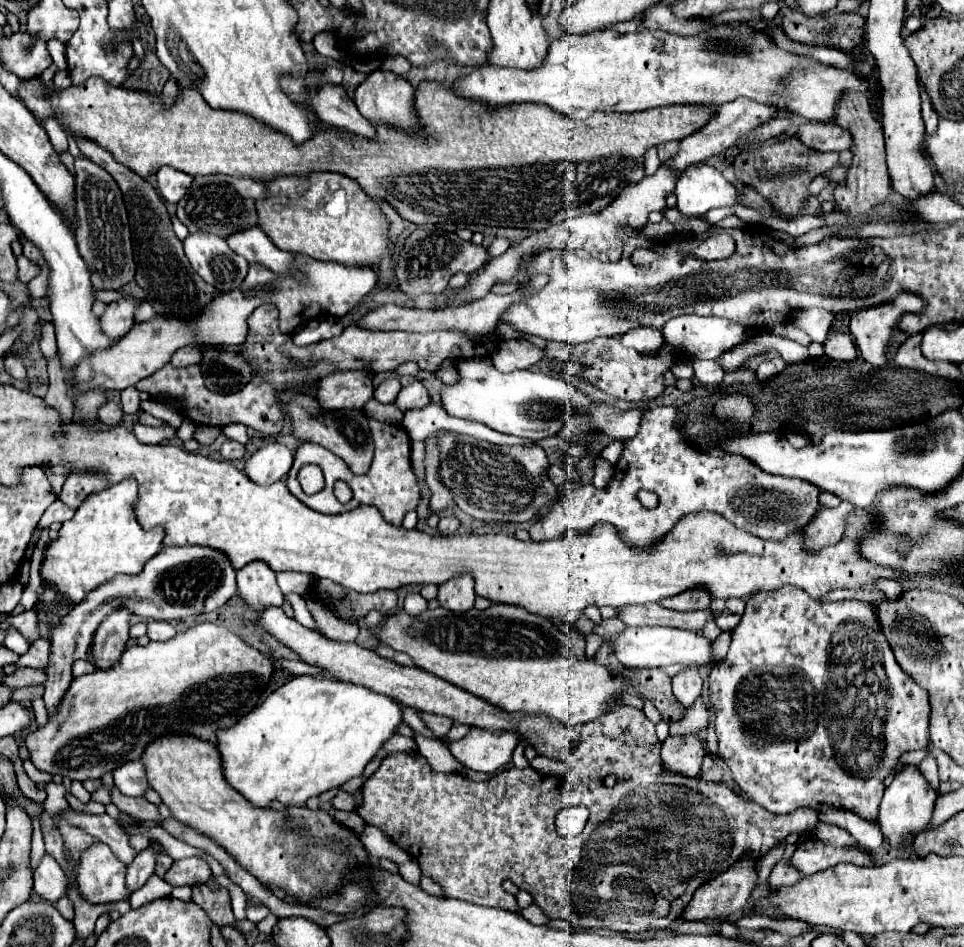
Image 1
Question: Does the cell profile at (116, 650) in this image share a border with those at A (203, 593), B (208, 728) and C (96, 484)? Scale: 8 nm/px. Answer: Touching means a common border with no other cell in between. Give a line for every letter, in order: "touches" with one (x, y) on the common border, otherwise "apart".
A: touches (107, 615)
B: touches (105, 669)
C: apart

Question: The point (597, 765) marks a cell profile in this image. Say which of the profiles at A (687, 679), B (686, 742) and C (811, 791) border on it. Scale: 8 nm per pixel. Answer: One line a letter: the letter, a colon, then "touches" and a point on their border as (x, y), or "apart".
A: apart
B: touches (672, 772)
C: touches (771, 811)

